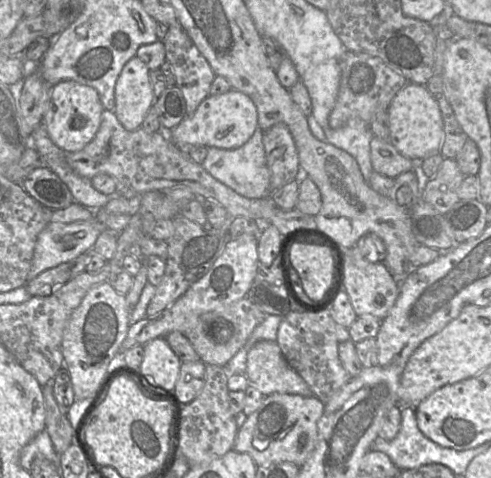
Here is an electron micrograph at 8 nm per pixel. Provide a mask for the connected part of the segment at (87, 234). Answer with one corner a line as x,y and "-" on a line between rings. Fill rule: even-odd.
97,219
72,224
50,222
37,237
28,280
90,253
105,228

